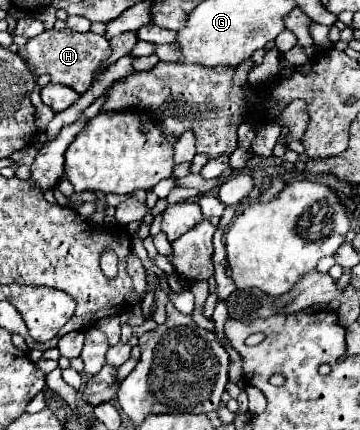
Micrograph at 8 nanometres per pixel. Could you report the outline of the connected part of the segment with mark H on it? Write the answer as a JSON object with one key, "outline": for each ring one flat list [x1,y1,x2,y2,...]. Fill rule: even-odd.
{"outline":[[69,28,63,30,49,30,29,40,27,46,19,48,19,54,23,60,27,60,33,66,33,74,51,74,51,82,63,84,73,88,77,94,83,94,89,90,93,76,101,68,101,64,109,58,111,46,105,36,93,34,93,32,73,32]]}

